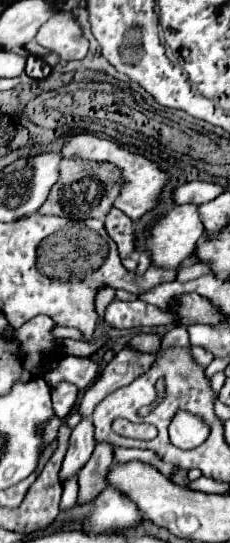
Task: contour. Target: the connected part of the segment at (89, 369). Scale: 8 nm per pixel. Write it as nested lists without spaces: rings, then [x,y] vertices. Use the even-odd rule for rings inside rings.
[[[63,356],[61,362],[59,362],[59,368],[49,372],[49,374],[43,374],[43,378],[51,386],[55,386],[61,380],[67,380],[67,382],[73,382],[75,386],[79,386],[81,390],[85,390],[99,376],[99,368],[101,368],[101,364],[97,360],[93,360],[93,358]]]

